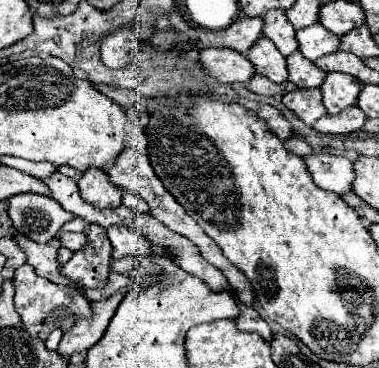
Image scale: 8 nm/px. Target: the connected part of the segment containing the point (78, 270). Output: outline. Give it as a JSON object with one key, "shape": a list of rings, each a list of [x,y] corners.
{"shape":[[[89,224],[87,244],[73,254],[73,258],[61,266],[61,274],[79,282],[85,288],[103,288],[107,284],[111,266],[111,244],[107,230]]]}

